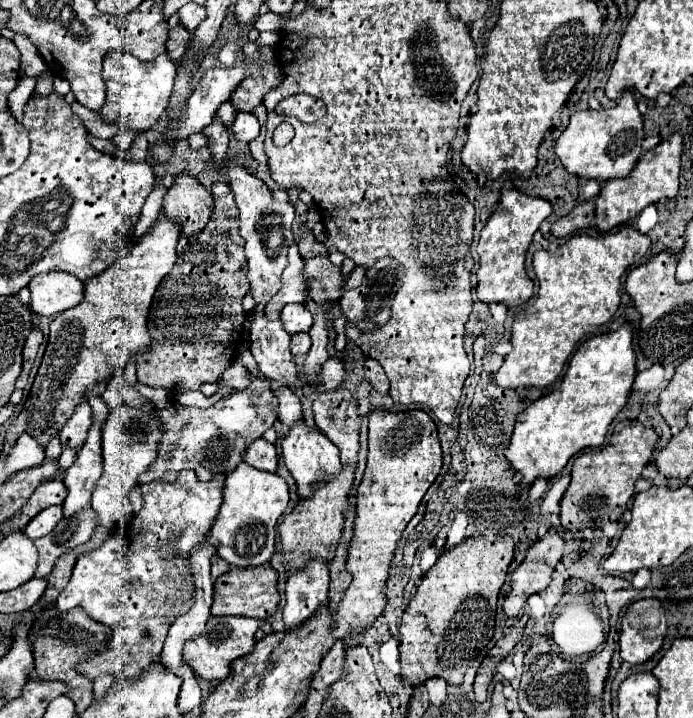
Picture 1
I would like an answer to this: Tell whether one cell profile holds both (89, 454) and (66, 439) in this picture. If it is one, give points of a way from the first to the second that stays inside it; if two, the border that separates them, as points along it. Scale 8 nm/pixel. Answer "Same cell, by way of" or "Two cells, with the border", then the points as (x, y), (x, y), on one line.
Two cells, with the border (76, 453), (85, 444), (86, 435), (88, 435), (90, 425), (93, 423), (92, 408), (89, 406), (88, 401)

